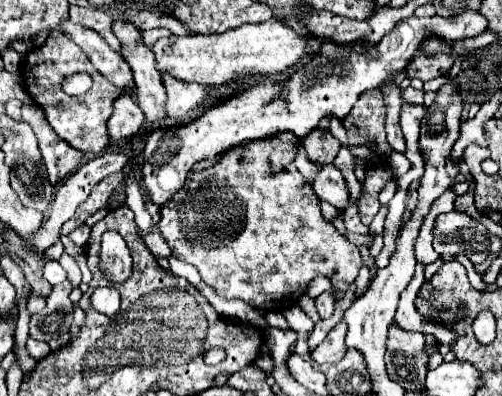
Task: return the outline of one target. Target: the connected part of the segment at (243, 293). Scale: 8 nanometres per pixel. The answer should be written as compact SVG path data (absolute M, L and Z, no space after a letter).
M290 131L230 147L216 165L200 173L188 173L180 193L168 205L162 205L158 227L172 255L194 265L204 283L220 297L242 299L252 307L262 307L268 301L272 305L286 301L286 307L290 307L304 295L316 275L326 275L342 293L358 277L362 265L360 251L322 217L312 185L304 183L302 173L294 165L296 151L296 135Z

